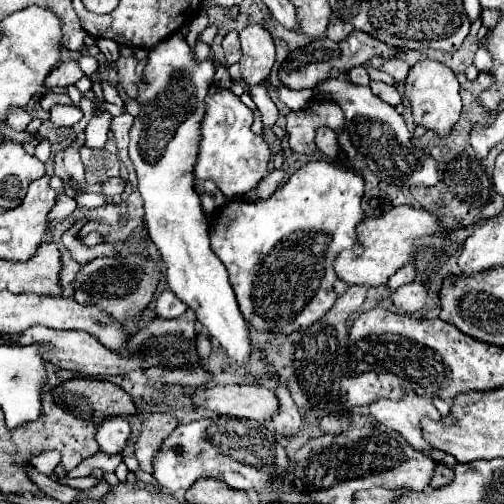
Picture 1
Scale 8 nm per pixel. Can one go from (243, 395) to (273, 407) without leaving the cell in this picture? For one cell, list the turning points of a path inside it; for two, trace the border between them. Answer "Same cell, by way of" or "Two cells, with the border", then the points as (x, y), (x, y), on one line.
Same cell, by way of (258, 399)

